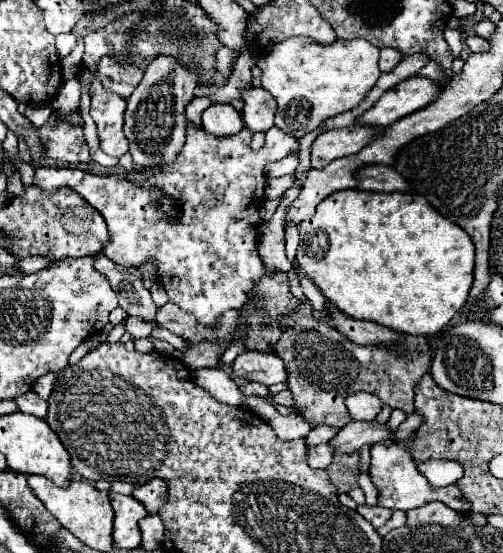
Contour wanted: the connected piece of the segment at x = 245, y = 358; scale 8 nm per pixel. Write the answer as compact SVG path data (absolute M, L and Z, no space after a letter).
M245 349L231 363L231 371L235 377L243 377L247 381L259 381L267 387L281 383L287 379L287 369L275 353L259 353L255 349Z

